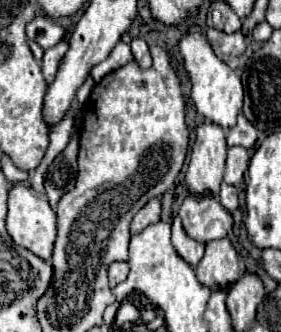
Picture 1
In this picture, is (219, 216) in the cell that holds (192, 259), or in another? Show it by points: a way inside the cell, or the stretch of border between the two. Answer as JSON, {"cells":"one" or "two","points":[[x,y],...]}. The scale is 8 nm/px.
{"cells":"two","points":[[178,215],[182,219],[182,224],[186,229],[186,234],[194,238],[194,240],[199,240],[200,242],[203,242],[203,245],[205,245]]}

